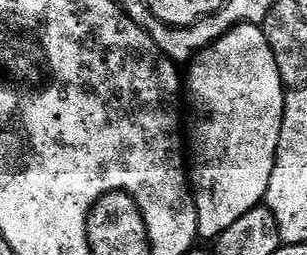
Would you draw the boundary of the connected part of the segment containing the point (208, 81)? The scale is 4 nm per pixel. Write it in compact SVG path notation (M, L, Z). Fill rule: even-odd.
M238 23L230 27L213 45L204 47L186 68L185 99L187 95L191 116L185 119L185 139L189 144L189 178L199 218L199 235L203 239L218 239L237 217L245 217L249 209L266 200L277 141L281 137L284 94L273 49L269 49L269 41L258 23Z

